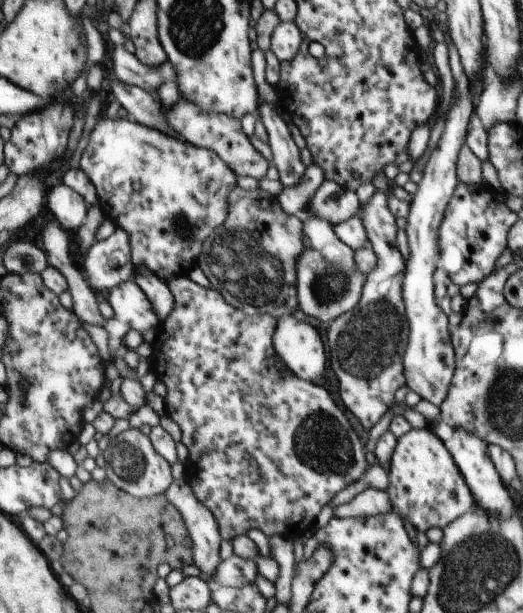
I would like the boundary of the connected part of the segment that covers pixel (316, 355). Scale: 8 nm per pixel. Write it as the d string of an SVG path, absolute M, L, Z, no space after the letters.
M282 316L275 329L274 349L278 358L295 377L303 381L318 381L323 373L325 351L317 331L305 321Z

